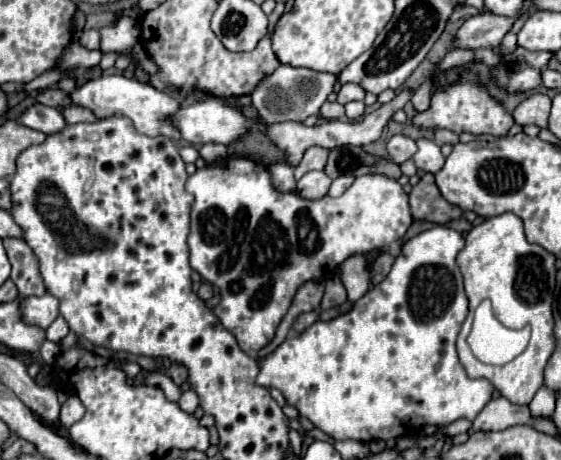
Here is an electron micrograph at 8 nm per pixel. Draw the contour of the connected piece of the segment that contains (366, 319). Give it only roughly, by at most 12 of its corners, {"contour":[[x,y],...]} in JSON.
{"contour":[[441,225],[349,313],[259,359],[337,441],[473,421],[493,383]]}

